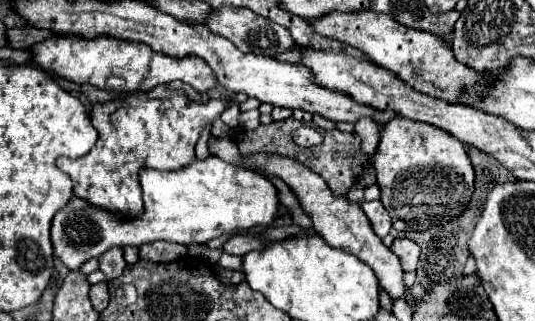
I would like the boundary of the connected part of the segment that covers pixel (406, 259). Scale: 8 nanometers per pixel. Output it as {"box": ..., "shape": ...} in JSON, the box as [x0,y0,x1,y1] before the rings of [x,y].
{"box":[391,237,421,273],"shape":[[[397,237],[391,245],[391,251],[401,259],[401,265],[405,271],[411,271],[411,273],[417,271],[421,251],[413,241],[409,241],[407,237]]]}

